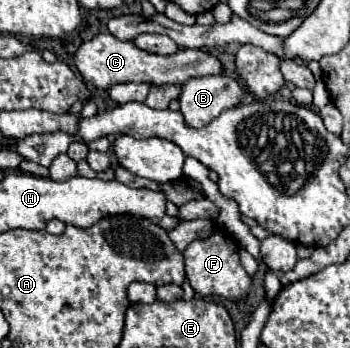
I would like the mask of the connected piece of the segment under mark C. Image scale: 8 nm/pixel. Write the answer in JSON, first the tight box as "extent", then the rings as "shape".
{"extent":[75,33,223,89],"shape":[[[109,33],[83,43],[75,55],[75,65],[85,81],[99,89],[109,89],[119,83],[155,83],[155,85],[185,85],[191,77],[223,73],[221,61],[203,49],[177,49],[171,55],[155,55],[139,49],[133,41],[119,41]]]}

